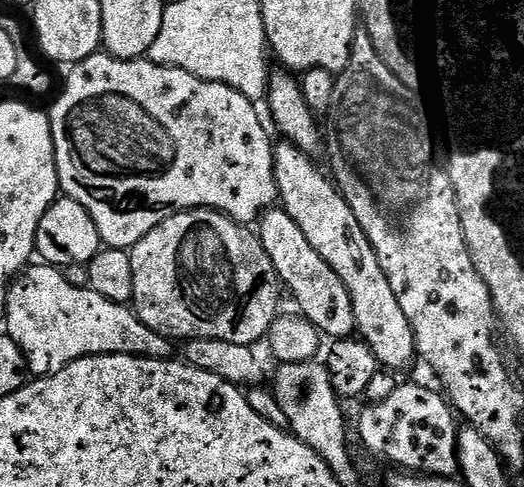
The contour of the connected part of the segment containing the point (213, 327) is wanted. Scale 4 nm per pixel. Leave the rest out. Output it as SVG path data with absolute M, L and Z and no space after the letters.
M197 209L195 211L179 211L176 215L171 215L162 225L158 225L142 241L138 241L131 249L132 268L134 269L134 293L132 303L136 316L142 320L154 333L164 335L171 341L187 341L189 339L217 339L218 341L230 341L234 345L246 345L252 347L256 342L263 340L268 332L278 320L280 311L280 291L282 295L282 284L266 249L260 243L259 234L255 230L249 229L243 223L237 223L223 211L213 211L211 209Z

